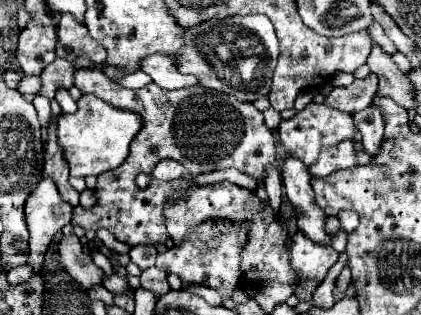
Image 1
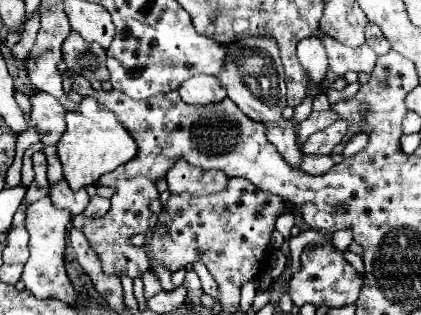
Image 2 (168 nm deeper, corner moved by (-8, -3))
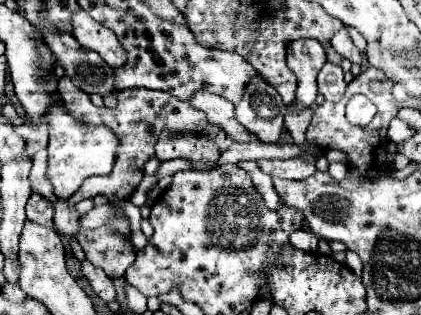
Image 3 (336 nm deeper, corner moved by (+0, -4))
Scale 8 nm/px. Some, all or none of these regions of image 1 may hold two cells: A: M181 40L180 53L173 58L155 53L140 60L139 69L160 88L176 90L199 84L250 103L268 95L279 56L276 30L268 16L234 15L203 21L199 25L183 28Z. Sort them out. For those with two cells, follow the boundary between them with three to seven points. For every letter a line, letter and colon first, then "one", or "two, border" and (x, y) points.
A: two, border (173, 57), (175, 67), (180, 72), (192, 75), (198, 83)

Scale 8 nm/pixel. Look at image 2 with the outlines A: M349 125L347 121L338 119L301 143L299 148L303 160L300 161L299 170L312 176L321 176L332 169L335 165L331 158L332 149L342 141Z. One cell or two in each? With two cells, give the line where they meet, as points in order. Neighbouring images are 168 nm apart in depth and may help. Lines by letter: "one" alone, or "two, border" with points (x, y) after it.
A: two, border (303, 155), (310, 153), (330, 155)

